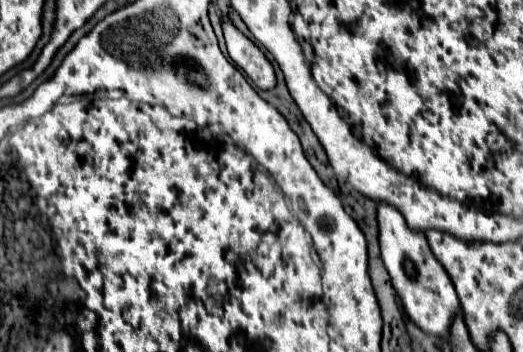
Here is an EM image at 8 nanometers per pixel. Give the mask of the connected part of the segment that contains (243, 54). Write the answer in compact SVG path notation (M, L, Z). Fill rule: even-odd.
M222 16L222 24L230 58L246 72L246 76L258 88L262 90L276 88L276 72L268 56L256 46L252 38L248 38L236 26L232 26L232 20L228 20L228 16Z

